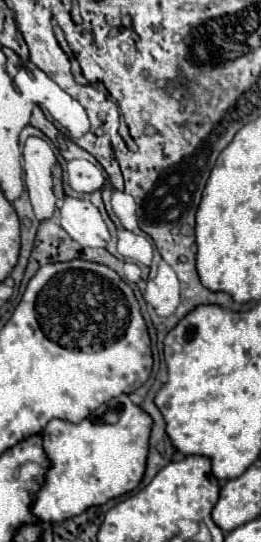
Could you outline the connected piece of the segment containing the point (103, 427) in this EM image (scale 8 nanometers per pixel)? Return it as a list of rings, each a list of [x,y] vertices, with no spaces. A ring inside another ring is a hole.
[[[127,394],[113,398],[79,424],[51,420],[41,432],[49,468],[45,472],[43,486],[31,504],[31,512],[41,522],[61,522],[91,506],[105,504],[111,498],[135,490],[145,472],[151,424],[149,414],[133,404]],[[107,416],[117,416],[117,420],[109,422]]]

